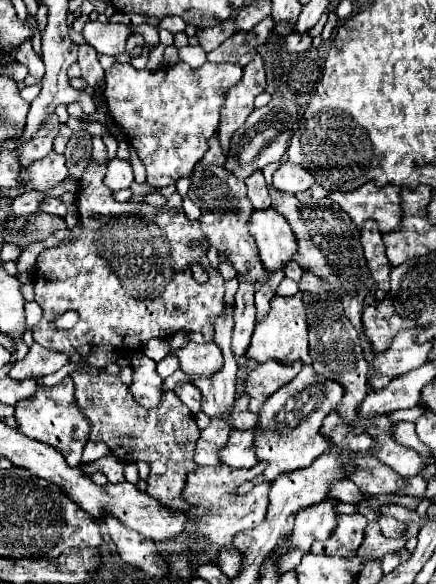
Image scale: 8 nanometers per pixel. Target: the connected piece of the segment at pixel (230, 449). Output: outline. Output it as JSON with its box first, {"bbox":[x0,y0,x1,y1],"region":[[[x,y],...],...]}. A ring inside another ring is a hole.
{"bbox":[221,428,257,468],"region":[[[249,428],[249,432],[231,432],[227,446],[221,450],[221,462],[233,468],[251,468],[257,464],[257,454],[253,452],[253,428]]]}

